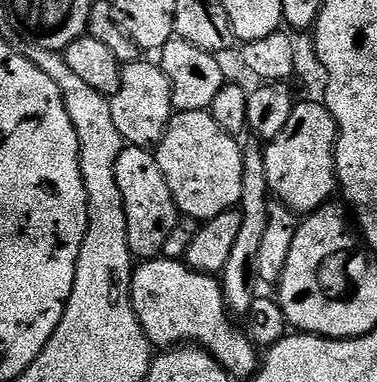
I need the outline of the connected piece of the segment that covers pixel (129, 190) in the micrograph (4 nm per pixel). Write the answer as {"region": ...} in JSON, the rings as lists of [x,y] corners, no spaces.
{"region":[[[123,147],[116,162],[116,186],[120,186],[124,202],[131,256],[142,262],[159,259],[178,228],[180,213],[158,165],[157,155],[149,148]]]}

